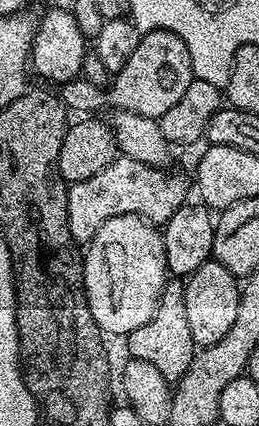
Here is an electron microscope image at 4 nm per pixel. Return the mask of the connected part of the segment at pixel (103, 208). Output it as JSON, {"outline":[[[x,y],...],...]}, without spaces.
{"outline":[[[119,155],[97,175],[72,184],[67,190],[67,218],[69,231],[76,242],[90,242],[91,236],[106,221],[126,213],[136,213],[156,227],[166,225],[173,211],[180,209],[188,200],[186,183],[167,171],[166,168]]]}

